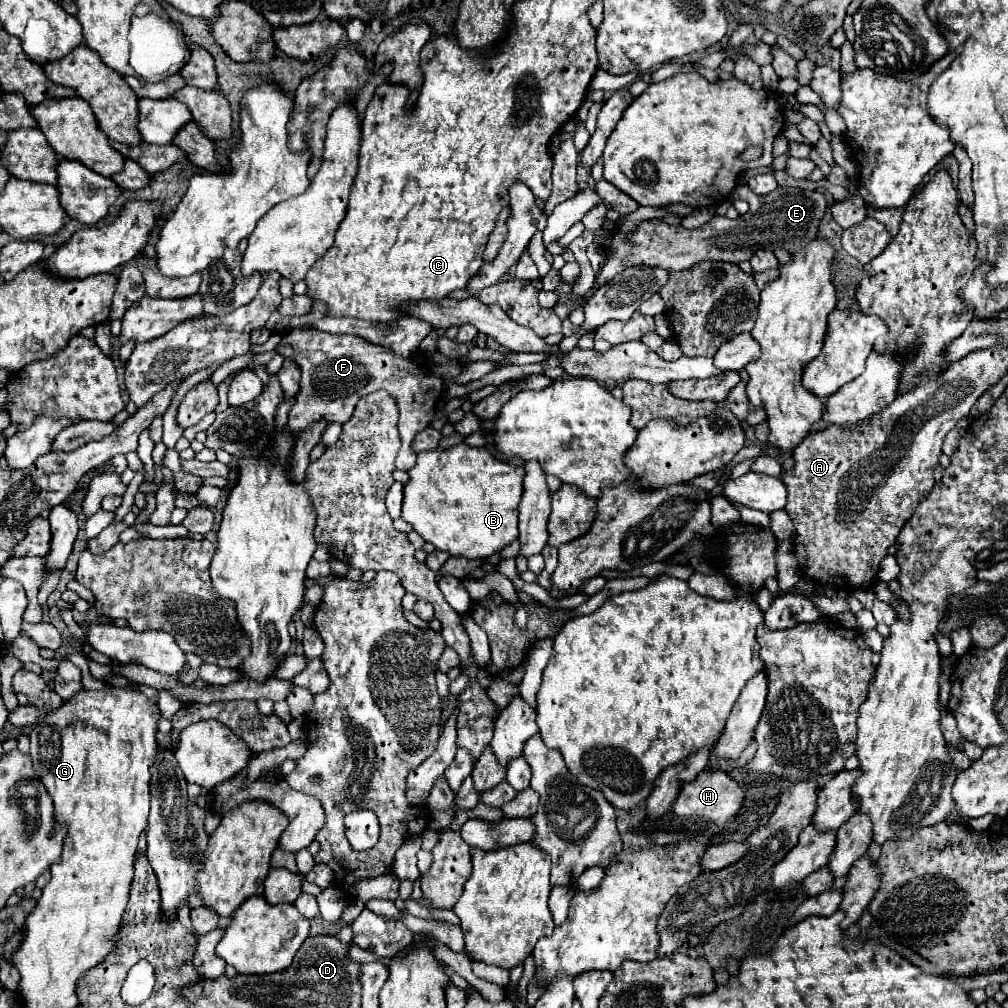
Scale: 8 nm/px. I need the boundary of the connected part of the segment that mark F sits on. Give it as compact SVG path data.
M296 328L286 332L276 350L284 358L296 360L302 368L300 408L292 408L288 414L288 428L292 430L292 434L298 436L304 428L320 418L344 424L352 416L354 406L362 396L366 396L368 392L386 390L396 398L400 408L398 430L402 438L402 448L396 458L396 468L410 470L416 464L412 440L420 430L432 424L436 404L444 392L444 380L430 374L426 366L422 366L420 356L402 358L396 356L390 348L372 344L364 338L352 334L328 334L314 328Z

